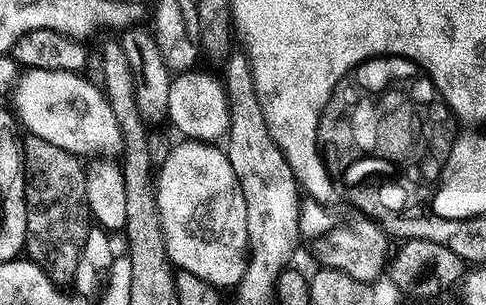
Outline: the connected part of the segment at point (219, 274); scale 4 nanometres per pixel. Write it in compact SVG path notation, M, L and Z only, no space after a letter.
M177 142L166 161L159 164L155 187L161 229L173 268L195 273L197 277L202 277L202 281L210 281L216 287L227 289L235 283L243 284L250 244L246 225L246 201L242 197L238 177L234 177L234 169L227 154L221 148L219 151L218 147L209 142Z

